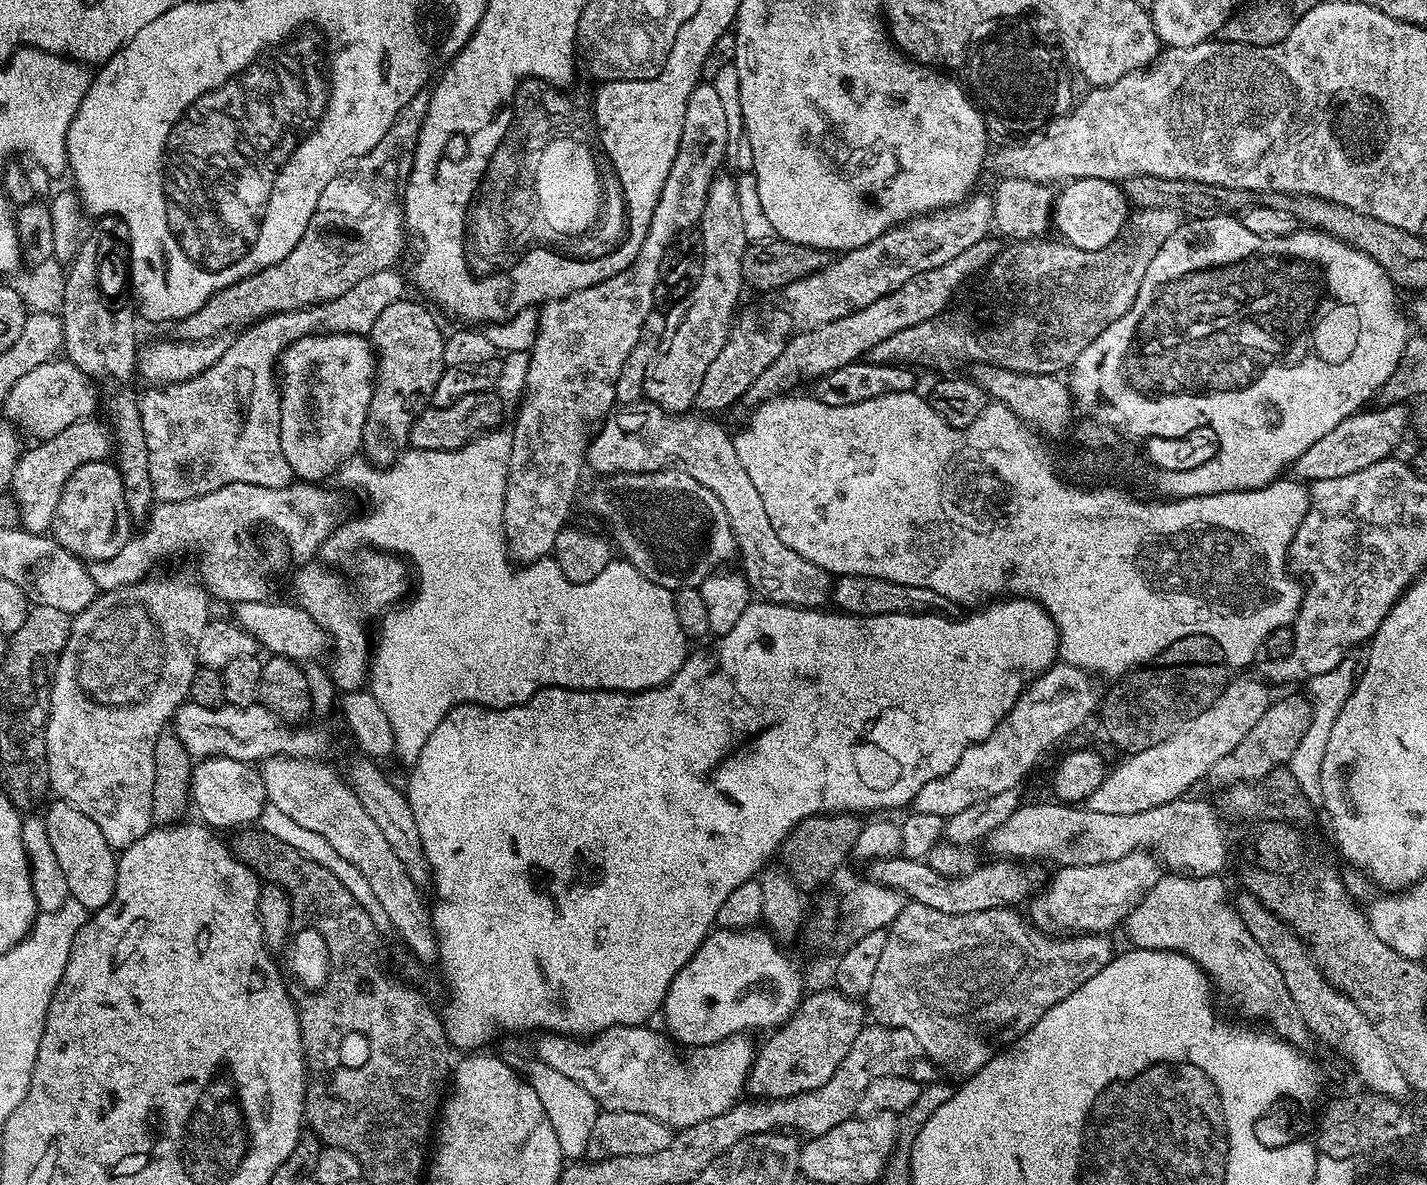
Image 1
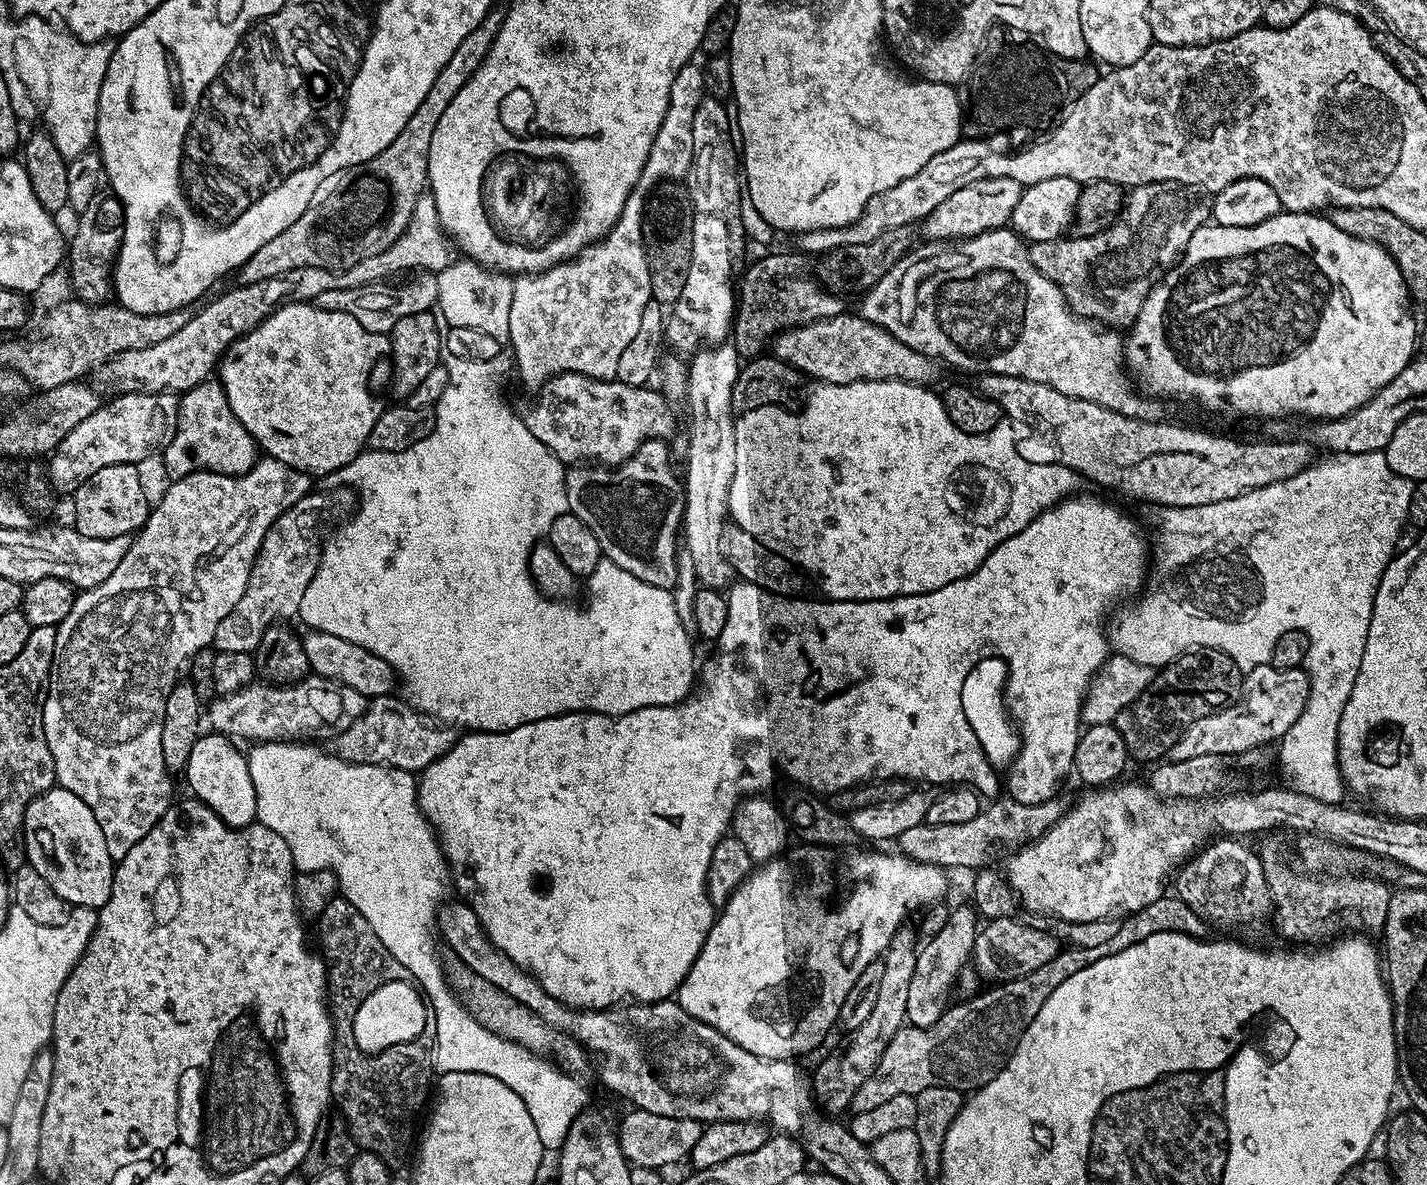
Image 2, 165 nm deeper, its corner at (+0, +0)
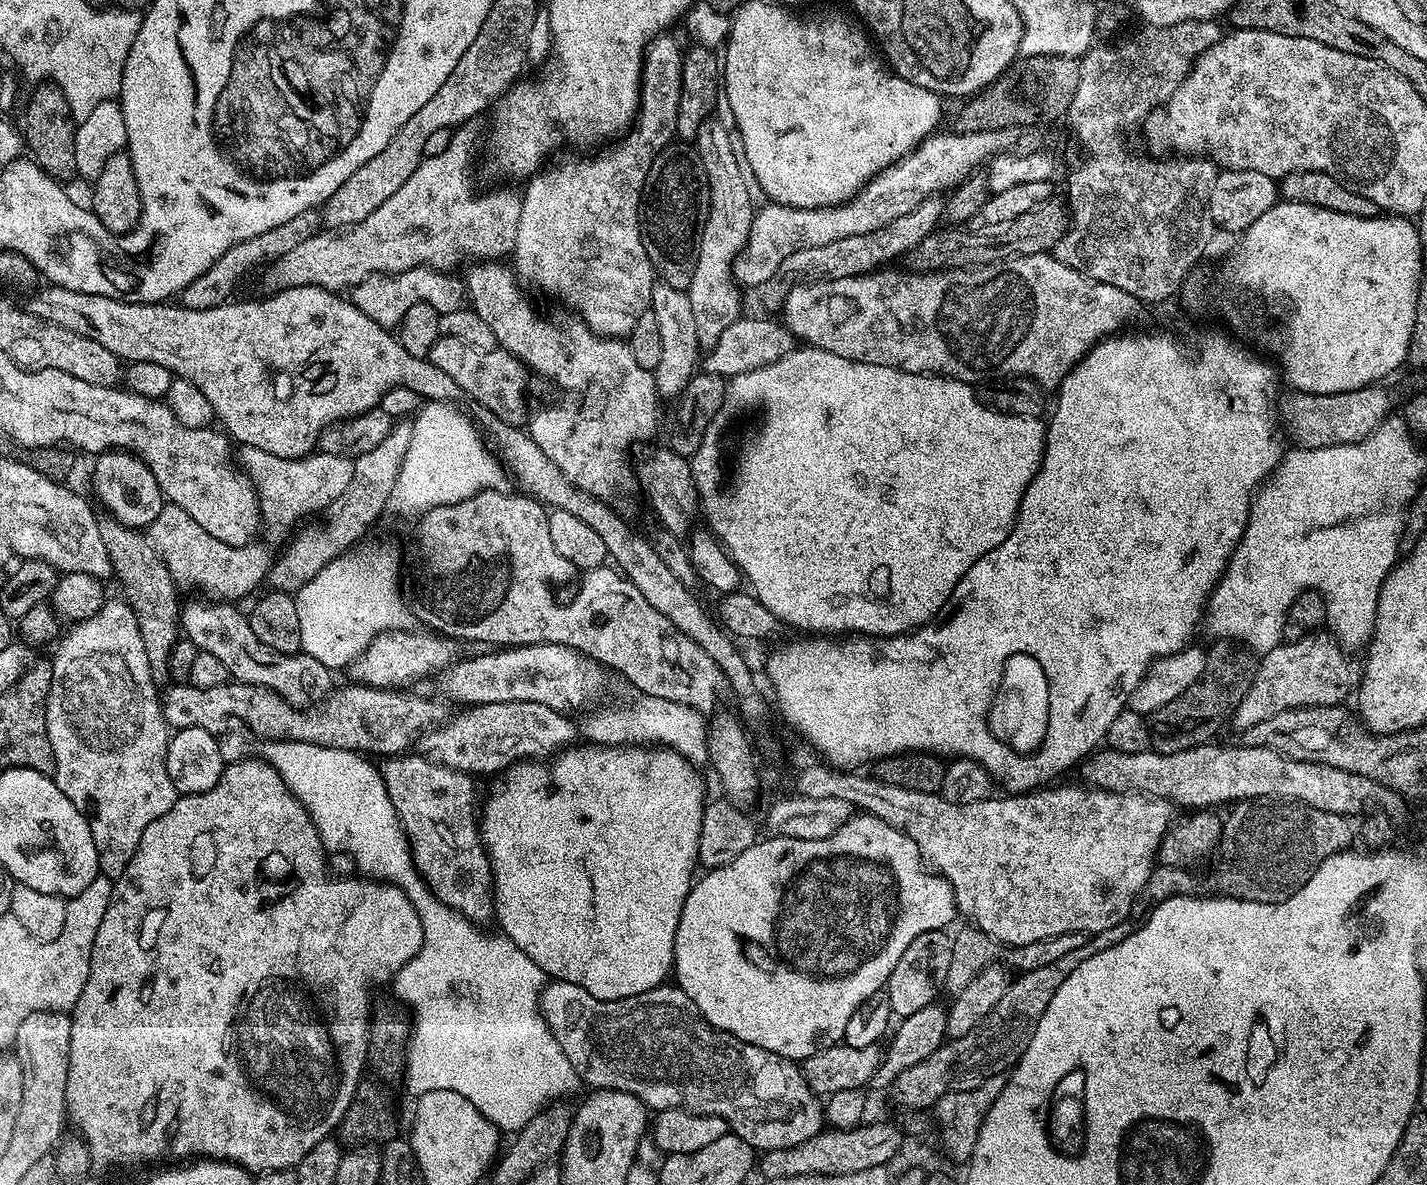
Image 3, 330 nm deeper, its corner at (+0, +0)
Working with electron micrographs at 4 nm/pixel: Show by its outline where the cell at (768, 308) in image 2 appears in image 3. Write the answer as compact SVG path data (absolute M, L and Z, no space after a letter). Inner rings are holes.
M939 195L928 196L910 214L902 214L902 218L894 218L886 226L878 226L878 230L870 230L870 234L854 234L854 238L841 238L838 242L830 242L827 246L810 246L806 250L798 250L778 266L778 270L758 289L760 304L765 313L776 314L781 311L795 284L807 284L814 280L837 280L847 276L863 276L869 272L883 269L891 260L907 257L932 231L937 229L944 214L944 200Z

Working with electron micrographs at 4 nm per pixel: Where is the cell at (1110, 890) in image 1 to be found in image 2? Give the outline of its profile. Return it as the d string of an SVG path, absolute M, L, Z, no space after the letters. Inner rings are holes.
M998 917L989 919L979 929L971 957L975 971L988 982L1003 982L1024 976L1027 972L1038 970L1038 966L1046 966L1050 958L1054 958L1062 950L1061 941L1049 932L1034 929L1029 926L1019 928L1015 919ZM984 975L984 976L983 976Z

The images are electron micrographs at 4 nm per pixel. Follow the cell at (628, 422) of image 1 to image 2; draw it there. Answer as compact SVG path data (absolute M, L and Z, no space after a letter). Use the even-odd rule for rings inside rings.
M563 372L547 380L535 396L536 401L529 406L528 413L523 413L523 420L530 433L542 442L542 446L549 448L568 466L576 466L581 462L595 462L600 466L621 464L636 453L642 442L671 437L671 432L676 428L673 405L668 403L663 392L652 386L626 386L617 379L595 380L593 376L583 376L580 372Z

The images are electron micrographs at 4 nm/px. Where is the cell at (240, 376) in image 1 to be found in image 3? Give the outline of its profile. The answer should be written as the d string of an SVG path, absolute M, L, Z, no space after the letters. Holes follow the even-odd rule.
M411 268L405 272L394 272L379 276L367 276L360 284L350 289L350 299L366 318L374 318L378 326L389 330L395 329L402 322L402 314L418 302L434 306L440 314L450 314L450 310L465 307L466 289L463 279L451 271L440 272L436 268Z

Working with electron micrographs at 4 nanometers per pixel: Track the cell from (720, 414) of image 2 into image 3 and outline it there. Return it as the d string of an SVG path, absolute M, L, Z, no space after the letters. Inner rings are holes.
M716 119L704 120L702 126L698 126L698 134L694 141L695 150L706 170L710 202L706 226L702 230L702 242L698 246L698 266L694 266L694 278L690 278L690 286L686 290L690 298L690 307L694 310L694 322L698 322L700 347L704 350L716 345L726 326L741 319L741 289L734 283L732 263L746 246L754 215L745 189L746 168L738 155L733 133L727 123L724 125Z

